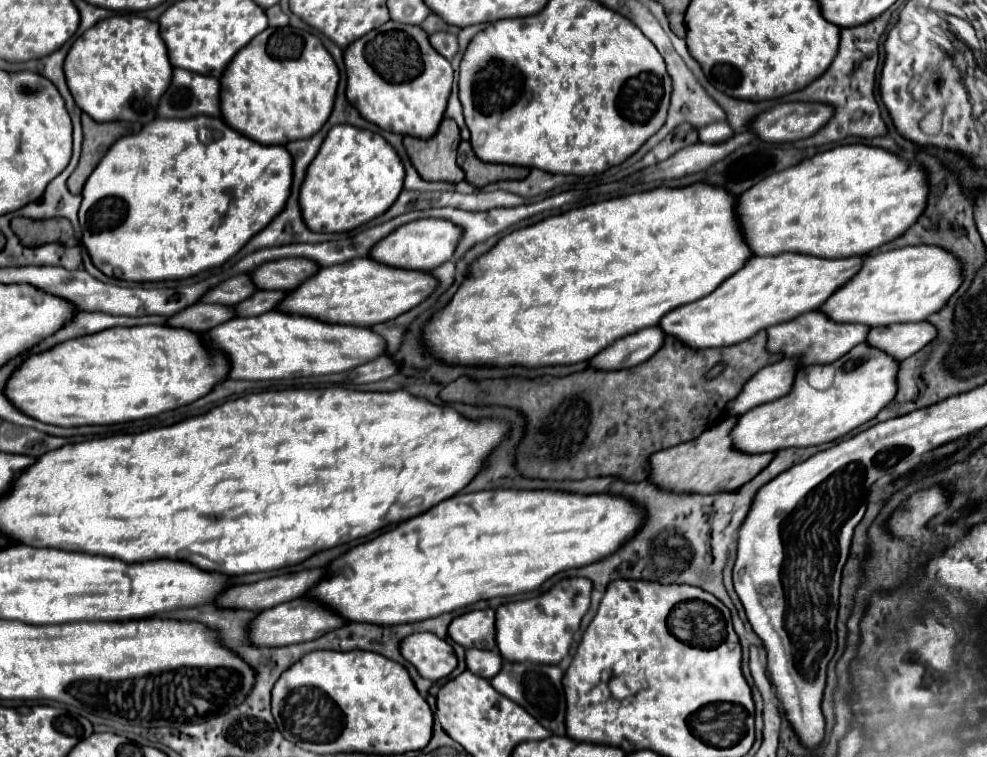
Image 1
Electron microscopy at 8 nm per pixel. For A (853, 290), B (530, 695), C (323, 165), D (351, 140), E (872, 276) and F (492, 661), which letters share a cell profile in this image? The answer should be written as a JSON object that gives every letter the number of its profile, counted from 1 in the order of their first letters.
{"A":1,"B":2,"C":3,"D":3,"E":1,"F":4}

